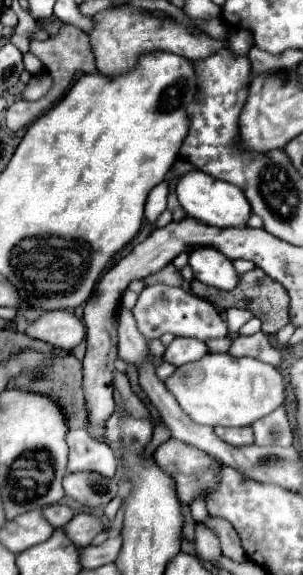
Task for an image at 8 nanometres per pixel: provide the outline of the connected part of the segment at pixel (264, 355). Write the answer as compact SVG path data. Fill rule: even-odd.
M257 332L253 336L235 338L229 348L229 354L231 356L251 356L271 366L277 366L277 368L283 364L283 352L277 346L273 346L269 336L263 332Z

